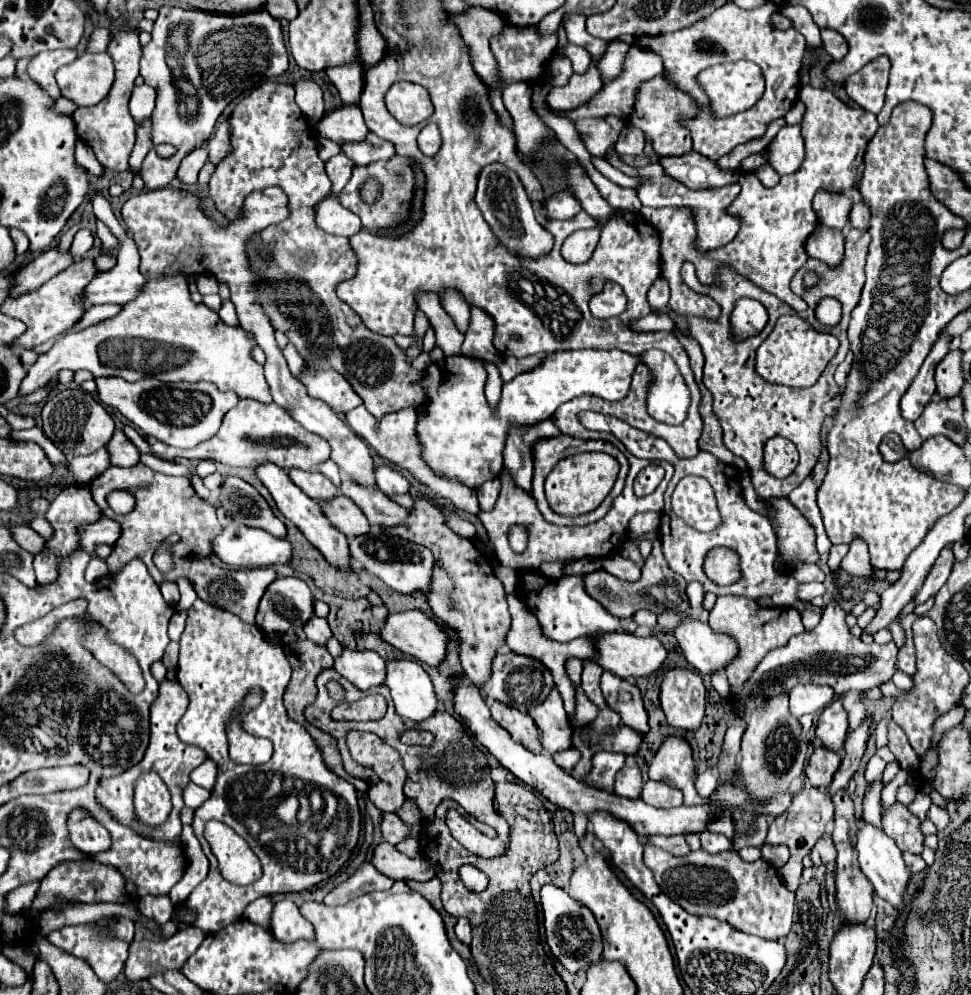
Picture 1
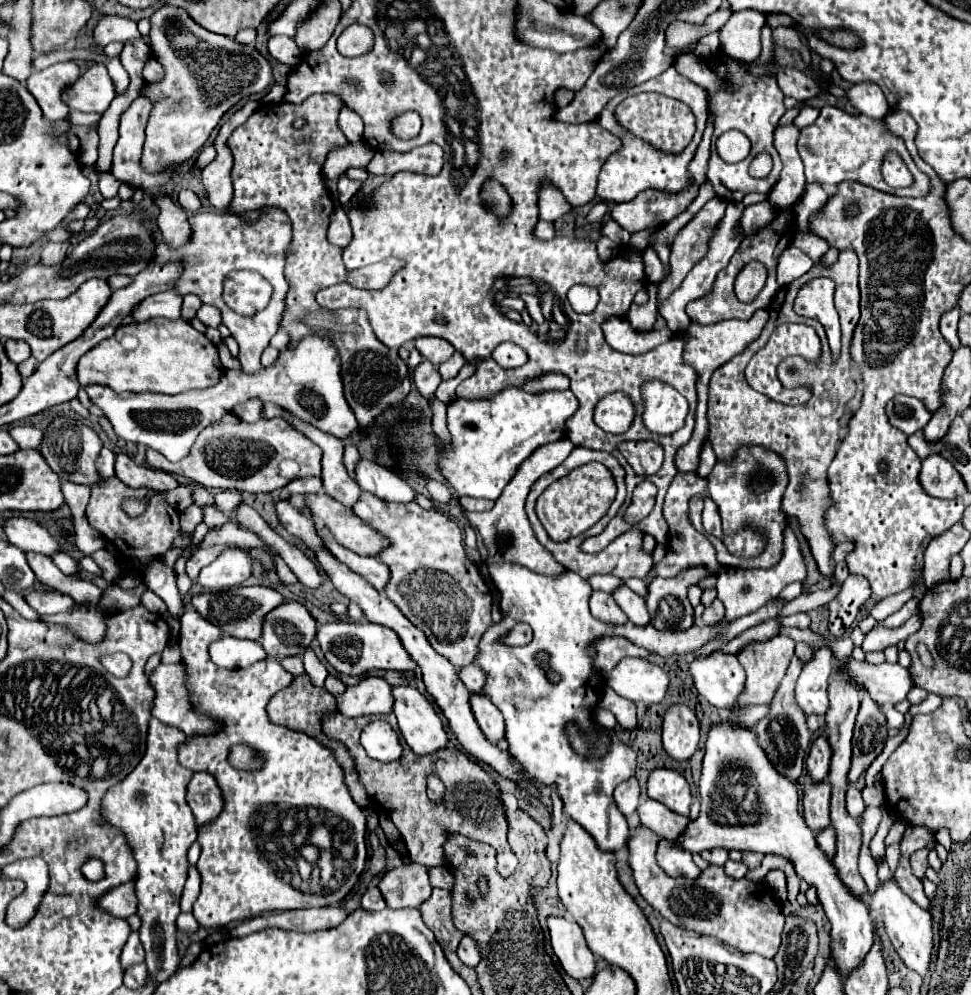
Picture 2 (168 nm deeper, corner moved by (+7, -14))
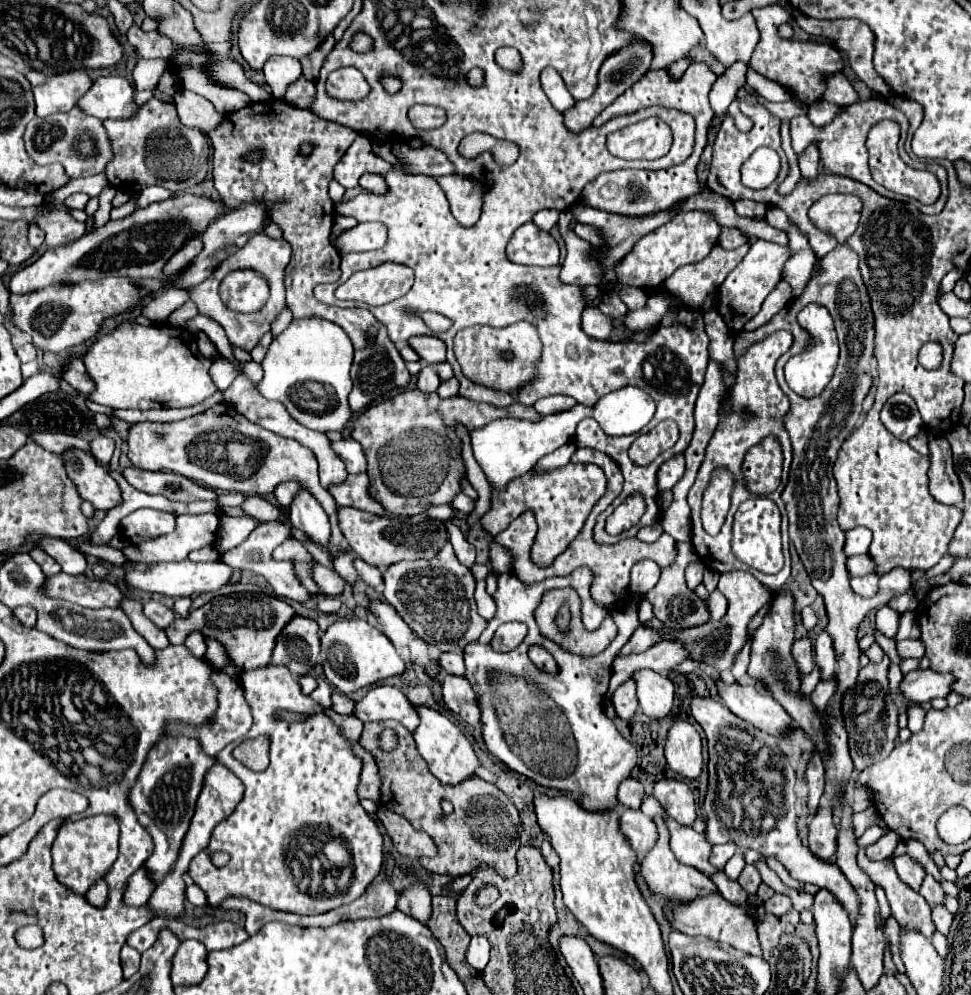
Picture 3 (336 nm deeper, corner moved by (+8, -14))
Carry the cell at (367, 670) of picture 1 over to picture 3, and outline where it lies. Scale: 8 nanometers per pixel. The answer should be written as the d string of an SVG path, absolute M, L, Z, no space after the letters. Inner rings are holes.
M379 685L373 687L355 707L355 715L367 723L367 721L399 721L407 731L415 731L419 725L419 713L415 705L401 693L397 687Z

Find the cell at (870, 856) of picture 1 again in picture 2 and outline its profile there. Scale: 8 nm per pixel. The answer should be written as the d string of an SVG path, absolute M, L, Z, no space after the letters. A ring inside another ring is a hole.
M892 877L888 881L880 881L878 889L872 895L872 903L870 903L870 913L880 915L884 929L894 945L894 949L898 951L898 955L902 957L902 961L914 969L920 975L926 975L928 971L928 963L930 963L930 955L932 955L932 927L930 927L930 915L928 911L924 911L922 907L918 907L898 885L898 881Z

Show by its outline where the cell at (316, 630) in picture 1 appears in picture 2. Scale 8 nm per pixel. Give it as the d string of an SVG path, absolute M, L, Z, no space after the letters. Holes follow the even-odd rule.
M308 647L308 651L304 651L304 669L306 669L306 673L310 675L312 683L324 685L324 679L326 679L326 675L328 675L328 671L326 671L324 663L316 657L316 653L314 653L312 647Z

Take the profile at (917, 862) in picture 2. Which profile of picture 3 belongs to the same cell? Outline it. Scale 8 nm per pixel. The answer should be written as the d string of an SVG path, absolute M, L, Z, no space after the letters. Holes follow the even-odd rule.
M927 875L927 877L925 877L923 887L921 887L919 893L925 897L925 901L929 903L931 909L937 907L937 905L945 905L945 891L943 891L943 887L935 881L933 875Z

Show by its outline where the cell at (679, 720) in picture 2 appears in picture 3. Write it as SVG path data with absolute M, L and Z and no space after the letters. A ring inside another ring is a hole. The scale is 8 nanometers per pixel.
M675 719L665 743L669 769L685 779L699 779L703 767L701 737L695 727L683 719Z

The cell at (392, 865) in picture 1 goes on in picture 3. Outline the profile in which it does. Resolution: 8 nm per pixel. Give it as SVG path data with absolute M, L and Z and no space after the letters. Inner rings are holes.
M419 879L413 887L405 889L399 897L399 911L415 917L421 923L427 923L431 917L431 895L425 883Z

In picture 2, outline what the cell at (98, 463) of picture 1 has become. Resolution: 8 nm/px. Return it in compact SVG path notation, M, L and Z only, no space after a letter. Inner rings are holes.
M102 449L100 457L96 459L96 471L98 471L98 475L100 475L102 481L114 477L114 451Z

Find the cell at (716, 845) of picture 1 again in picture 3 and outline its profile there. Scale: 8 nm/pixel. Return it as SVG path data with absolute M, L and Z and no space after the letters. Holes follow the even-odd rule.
M725 843L725 845L713 845L713 853L711 853L711 865L723 869L725 863L735 855L737 845L735 843Z

